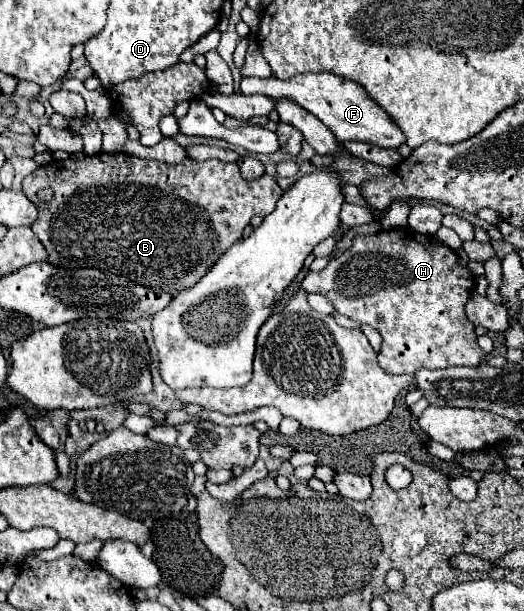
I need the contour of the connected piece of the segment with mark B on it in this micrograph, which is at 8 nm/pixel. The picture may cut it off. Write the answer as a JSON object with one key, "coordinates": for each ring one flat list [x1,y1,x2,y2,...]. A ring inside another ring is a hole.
{"coordinates":[[100,152,94,156,86,156,86,158,68,158,64,162,54,160,48,166,40,166,32,174,28,174,22,180,22,190,28,196,28,200,32,200,38,206,38,220,32,224,32,230,38,236,38,240,44,244,44,248,48,250,48,254,50,254,48,262,58,264,58,266,72,266,72,268,114,268,114,272,118,272,120,276,126,276,138,284,156,284,156,288,170,288,176,292,182,292,184,288,190,288,192,284,196,284,206,274,210,264,214,264,214,260,218,260,218,256,222,256,222,252,226,252,226,248,230,248,230,244,234,244,242,238,242,230,250,224,250,218,256,214,266,216,270,210,276,208,276,202,282,196,282,188,276,184,276,180,272,176,264,174,258,180,244,180,240,176,236,162,220,162,220,160,196,162,196,160,188,158,182,164,170,166,170,164,162,164,158,160,142,160,142,158,124,154,124,152,116,152,116,154],[44,186,54,190,54,198,50,204,42,204,36,196,38,190]]}

